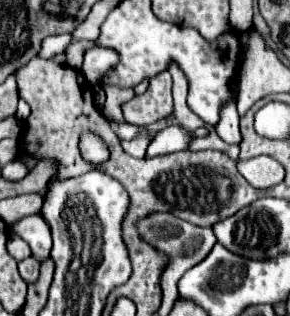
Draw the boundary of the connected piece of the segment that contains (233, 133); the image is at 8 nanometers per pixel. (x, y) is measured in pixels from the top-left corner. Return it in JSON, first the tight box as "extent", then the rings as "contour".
{"extent":[216,97,240,143],"contour":[[[232,97],[230,103],[226,103],[220,111],[220,121],[216,123],[216,133],[226,139],[228,143],[240,143],[240,129],[238,129],[238,111],[236,111],[236,99]]]}

